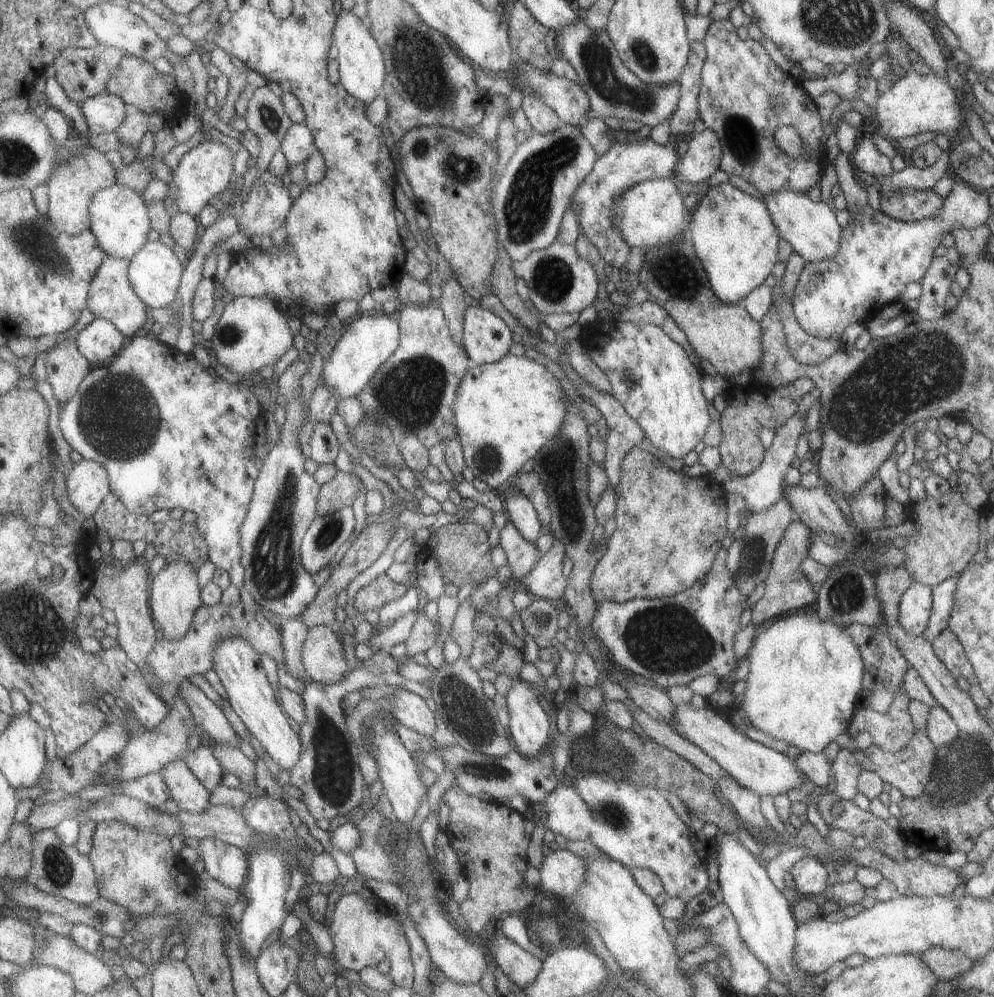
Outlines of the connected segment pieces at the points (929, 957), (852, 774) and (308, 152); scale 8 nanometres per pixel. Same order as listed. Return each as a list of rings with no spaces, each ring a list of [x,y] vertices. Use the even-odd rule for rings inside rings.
[[[935,946],[927,948],[917,956],[939,981],[956,978],[972,966],[972,961],[956,949],[948,950]]]
[[[839,749],[831,762],[831,775],[835,788],[833,794],[840,800],[850,800],[857,793],[857,776],[862,772],[851,749]]]
[[[295,123],[282,143],[282,152],[291,168],[305,163],[317,151],[314,134],[306,123]]]

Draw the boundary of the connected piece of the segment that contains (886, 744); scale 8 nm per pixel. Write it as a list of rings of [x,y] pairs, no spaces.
[[[899,688],[885,713],[877,713],[863,706],[855,708],[846,730],[847,736],[853,738],[860,731],[867,732],[871,736],[872,744],[879,746],[881,750],[902,750],[915,734],[907,704],[909,700]]]

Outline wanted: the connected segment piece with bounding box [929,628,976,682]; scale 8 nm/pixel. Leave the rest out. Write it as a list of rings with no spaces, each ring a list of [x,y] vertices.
[[[947,628],[937,634],[929,644],[937,660],[945,666],[953,679],[961,677],[967,682],[976,682],[959,640]]]

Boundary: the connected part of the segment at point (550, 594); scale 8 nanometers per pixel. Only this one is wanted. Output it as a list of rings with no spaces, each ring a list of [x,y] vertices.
[[[555,538],[549,550],[541,554],[531,571],[520,581],[531,597],[551,601],[561,599],[566,578],[563,576],[564,549]]]

